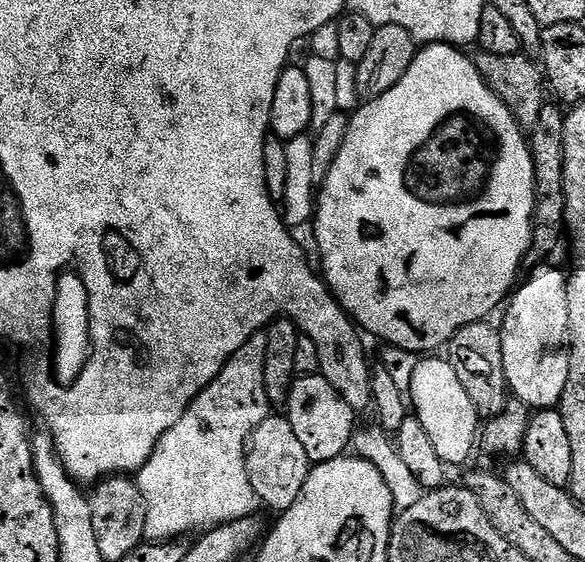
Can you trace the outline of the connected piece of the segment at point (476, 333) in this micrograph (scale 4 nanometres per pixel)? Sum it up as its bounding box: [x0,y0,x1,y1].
[447,320,511,420]

